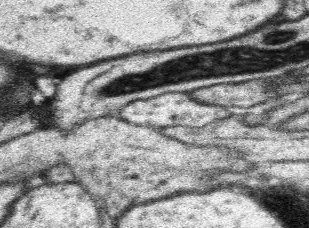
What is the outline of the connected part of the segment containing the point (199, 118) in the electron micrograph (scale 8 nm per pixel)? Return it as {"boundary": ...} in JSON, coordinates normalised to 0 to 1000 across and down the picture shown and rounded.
{"boundary":[[[557,404],[479,443],[421,443],[401,487],[395,487],[395,522],[421,531],[421,539],[447,539],[447,548],[498,548],[498,557],[557,557],[557,548],[595,548],[595,557],[660,557],[699,522],[731,522],[738,504],[751,504],[744,469],[718,469],[718,461],[667,461],[667,452],[641,452],[621,434],[621,417],[602,417],[618,404]]]}

